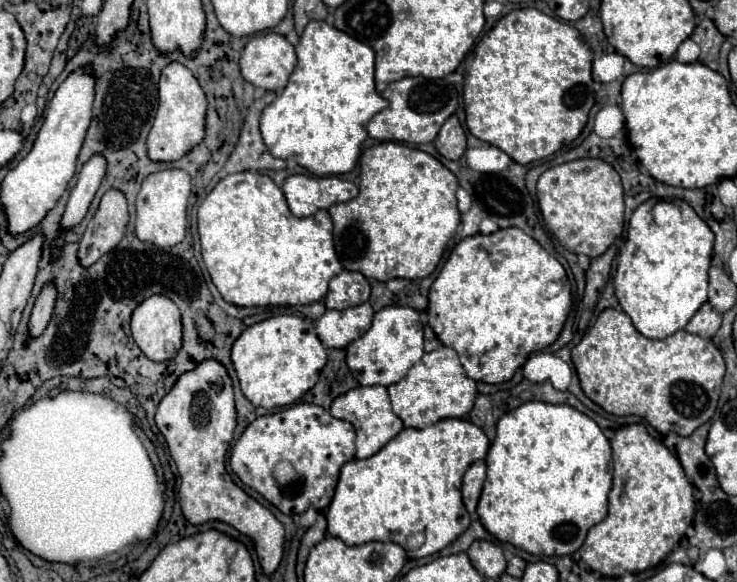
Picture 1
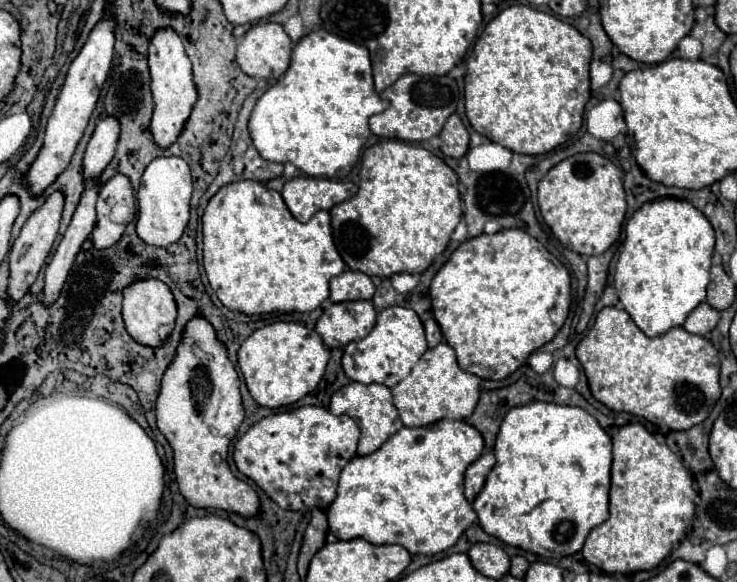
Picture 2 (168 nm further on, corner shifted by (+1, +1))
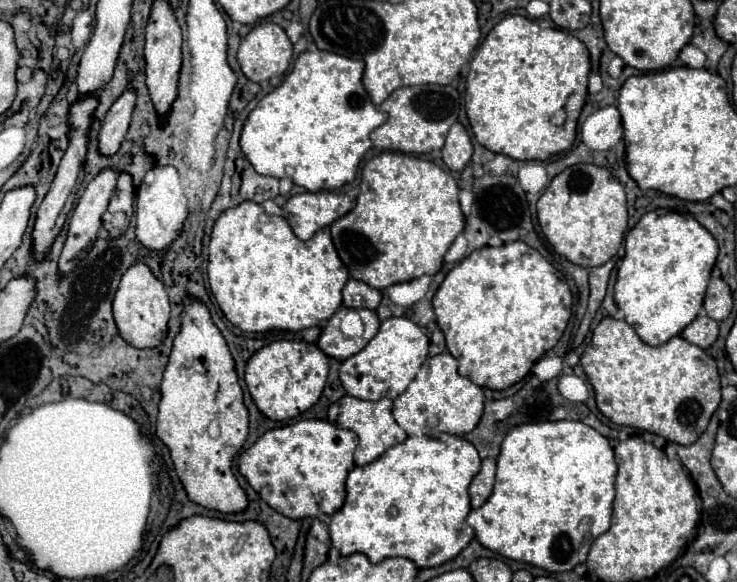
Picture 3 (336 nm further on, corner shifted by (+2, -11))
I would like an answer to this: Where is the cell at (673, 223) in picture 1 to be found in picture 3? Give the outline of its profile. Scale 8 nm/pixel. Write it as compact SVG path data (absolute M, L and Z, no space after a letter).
M647 212L625 238L625 256L617 270L615 304L625 312L625 322L635 328L639 338L649 346L659 346L695 320L703 306L707 282L717 258L715 238L689 212Z

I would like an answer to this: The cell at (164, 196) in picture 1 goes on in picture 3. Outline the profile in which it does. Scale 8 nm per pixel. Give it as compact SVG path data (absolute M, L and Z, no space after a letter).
M155 166L151 168L141 186L137 188L137 238L149 250L163 250L181 232L187 218L187 198L181 188L179 174L173 166Z

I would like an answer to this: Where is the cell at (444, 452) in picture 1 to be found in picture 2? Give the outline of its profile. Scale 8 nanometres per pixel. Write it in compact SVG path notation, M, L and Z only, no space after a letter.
M438 420L422 428L402 428L376 452L354 456L340 474L338 496L328 508L328 528L338 540L364 538L372 544L400 544L410 554L432 556L456 544L460 534L474 524L476 512L464 498L464 472L484 450L482 434L464 420Z

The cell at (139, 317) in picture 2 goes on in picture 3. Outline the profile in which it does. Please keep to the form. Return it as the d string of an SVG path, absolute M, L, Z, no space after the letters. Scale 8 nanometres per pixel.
M137 262L123 274L113 298L113 318L123 340L135 348L155 348L165 338L169 322L169 296L147 264Z

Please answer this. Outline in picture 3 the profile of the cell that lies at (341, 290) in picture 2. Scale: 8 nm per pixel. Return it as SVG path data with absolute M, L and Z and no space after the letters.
M351 278L343 288L343 306L347 306L347 308L359 310L359 308L367 306L369 310L375 310L379 306L379 302L381 302L381 292L367 286L361 280Z

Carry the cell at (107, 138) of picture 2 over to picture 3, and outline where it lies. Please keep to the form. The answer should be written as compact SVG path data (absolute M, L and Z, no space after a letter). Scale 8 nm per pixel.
M127 88L109 108L109 112L103 120L103 126L99 130L99 152L101 154L111 156L121 146L121 142L129 130L131 114L135 108L135 98L137 98L137 92L133 88Z

